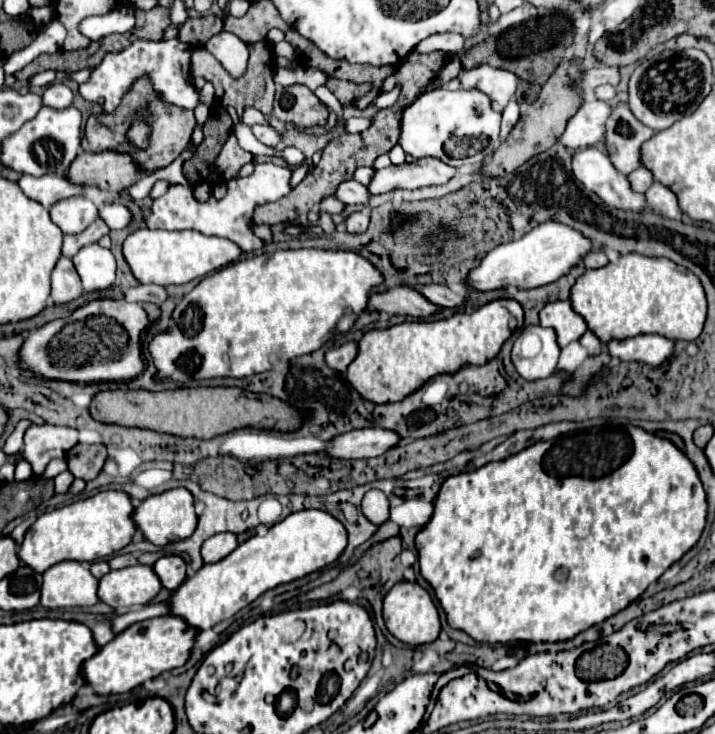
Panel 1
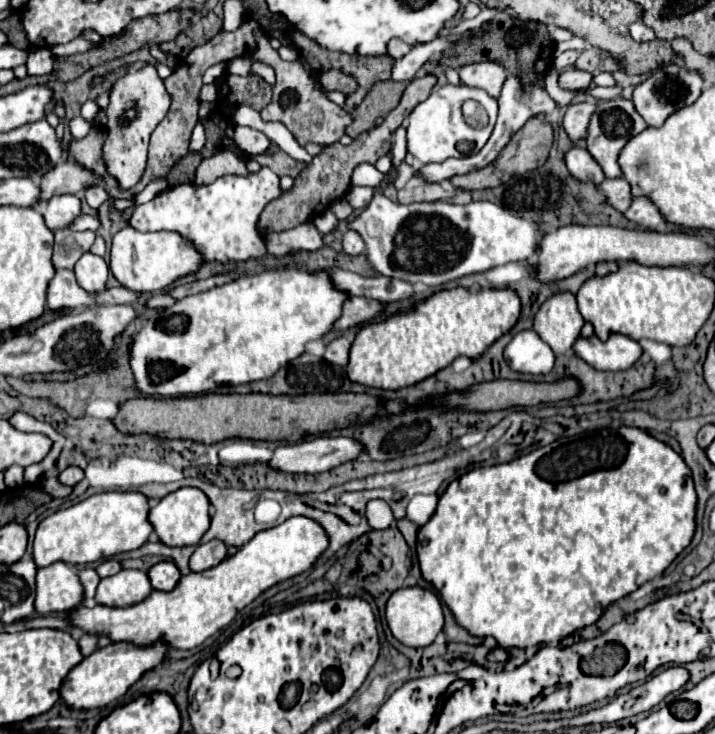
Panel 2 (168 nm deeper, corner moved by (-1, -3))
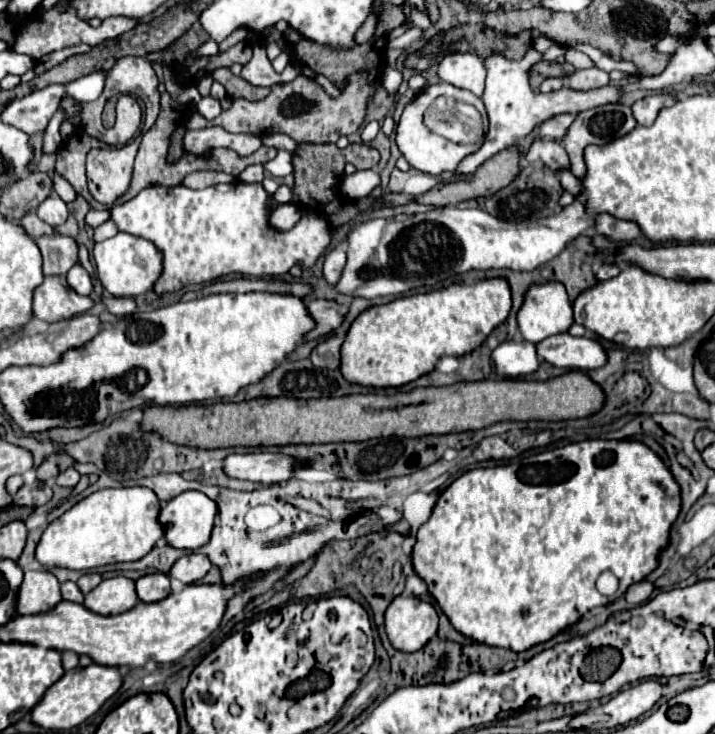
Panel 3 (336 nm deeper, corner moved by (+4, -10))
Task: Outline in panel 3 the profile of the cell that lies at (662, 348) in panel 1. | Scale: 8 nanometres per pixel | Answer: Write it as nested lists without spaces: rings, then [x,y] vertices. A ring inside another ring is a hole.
[[[569,333],[551,335],[539,341],[535,349],[543,361],[563,369],[591,371],[607,363],[607,353],[597,341],[589,337],[573,337]]]

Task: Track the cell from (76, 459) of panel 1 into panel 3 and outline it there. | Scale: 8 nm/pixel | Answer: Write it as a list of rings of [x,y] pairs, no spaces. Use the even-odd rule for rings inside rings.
[[[45,459],[39,467],[37,467],[37,479],[39,481],[51,481],[57,475],[57,465],[53,459]]]

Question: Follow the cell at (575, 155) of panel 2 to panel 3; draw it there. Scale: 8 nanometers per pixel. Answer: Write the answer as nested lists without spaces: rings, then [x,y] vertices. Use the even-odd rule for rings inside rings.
[[[535,139],[527,151],[527,161],[541,159],[547,167],[553,171],[559,171],[559,167],[569,167],[567,153],[563,151],[563,145],[549,139]]]

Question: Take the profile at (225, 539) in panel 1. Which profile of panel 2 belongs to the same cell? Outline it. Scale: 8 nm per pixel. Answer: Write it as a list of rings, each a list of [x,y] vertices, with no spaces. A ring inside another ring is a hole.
[[[210,540],[206,544],[196,546],[192,560],[190,560],[190,568],[192,572],[202,572],[208,568],[218,566],[228,554],[228,546],[222,540]]]

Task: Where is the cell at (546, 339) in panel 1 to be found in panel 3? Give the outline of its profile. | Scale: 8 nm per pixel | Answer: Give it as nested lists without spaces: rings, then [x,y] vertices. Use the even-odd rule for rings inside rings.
[[[503,341],[491,353],[491,361],[495,365],[495,373],[499,377],[523,377],[539,367],[539,357],[535,355],[533,343],[513,343]]]

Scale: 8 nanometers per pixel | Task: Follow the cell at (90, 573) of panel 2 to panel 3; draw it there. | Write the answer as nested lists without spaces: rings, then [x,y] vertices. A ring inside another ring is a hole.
[[[71,581],[61,583],[61,597],[65,601],[73,601],[73,603],[83,603],[83,599],[85,599],[85,595],[79,591],[79,587]]]

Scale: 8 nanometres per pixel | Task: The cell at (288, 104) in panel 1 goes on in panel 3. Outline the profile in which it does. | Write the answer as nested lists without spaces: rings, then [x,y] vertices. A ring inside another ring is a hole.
[[[357,71],[345,79],[345,87],[341,89],[339,97],[331,97],[325,93],[317,81],[299,75],[295,81],[287,85],[273,85],[271,93],[263,101],[245,101],[235,99],[231,109],[223,111],[217,119],[207,121],[203,115],[193,113],[187,119],[187,129],[203,129],[211,125],[219,125],[231,133],[251,133],[251,135],[271,135],[271,133],[285,133],[293,141],[299,143],[335,143],[341,135],[355,133],[365,119],[367,105],[373,95],[373,87],[369,85],[369,73]]]

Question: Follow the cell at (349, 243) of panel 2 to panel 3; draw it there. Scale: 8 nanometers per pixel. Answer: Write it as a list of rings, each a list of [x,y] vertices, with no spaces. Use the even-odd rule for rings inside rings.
[[[333,249],[325,255],[325,263],[323,263],[323,277],[329,285],[339,281],[339,275],[345,267],[345,253],[341,249]]]

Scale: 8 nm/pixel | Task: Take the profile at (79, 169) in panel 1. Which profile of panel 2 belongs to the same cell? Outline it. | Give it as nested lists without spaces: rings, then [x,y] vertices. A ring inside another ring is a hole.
[[[66,160],[62,164],[58,164],[56,168],[52,168],[52,172],[48,172],[48,176],[42,178],[40,188],[44,188],[44,200],[50,200],[52,196],[62,196],[62,194],[80,194],[86,188],[94,186],[100,178],[84,168],[82,164],[78,164],[76,160]]]

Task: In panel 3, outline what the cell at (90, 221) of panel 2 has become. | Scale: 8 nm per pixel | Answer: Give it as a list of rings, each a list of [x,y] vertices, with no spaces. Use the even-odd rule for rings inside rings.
[[[27,213],[25,217],[15,219],[15,223],[17,223],[19,227],[23,227],[23,231],[25,231],[31,239],[37,239],[37,237],[41,237],[41,235],[51,235],[51,233],[55,233],[53,227],[47,225],[47,223],[43,223],[35,213]]]

